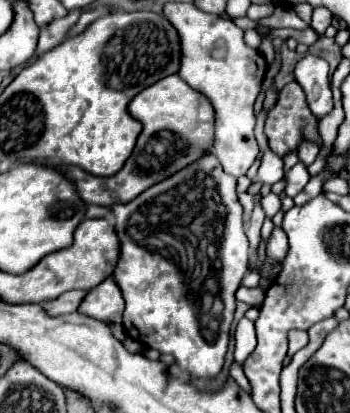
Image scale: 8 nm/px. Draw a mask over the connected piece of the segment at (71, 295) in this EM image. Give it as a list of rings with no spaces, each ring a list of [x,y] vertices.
[[[71,290],[61,294],[55,300],[49,300],[43,304],[43,308],[47,310],[47,314],[51,316],[59,316],[59,314],[71,314],[79,308],[79,304],[83,302],[83,298],[87,296],[87,290]]]

